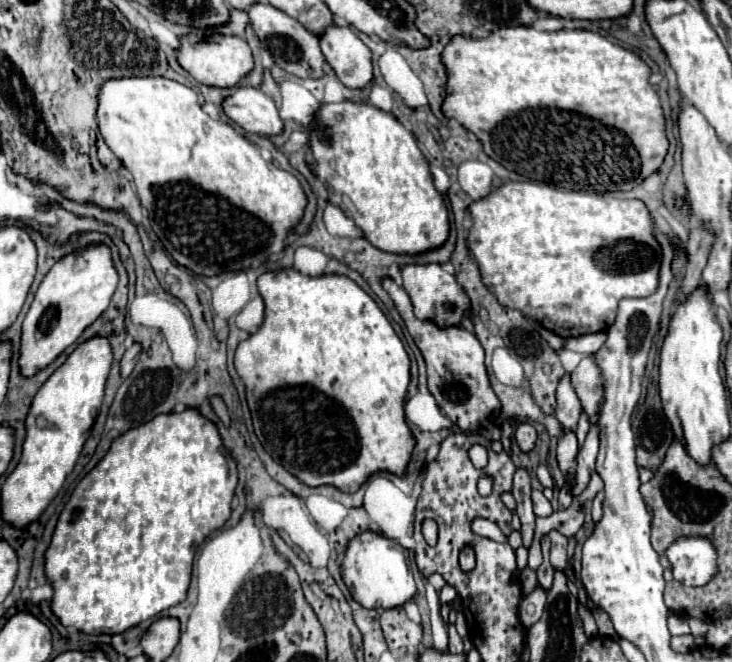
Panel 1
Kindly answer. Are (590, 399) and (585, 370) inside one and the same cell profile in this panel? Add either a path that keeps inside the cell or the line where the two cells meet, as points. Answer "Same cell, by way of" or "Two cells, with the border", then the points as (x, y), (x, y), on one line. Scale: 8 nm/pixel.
Same cell, by way of (583, 385)

